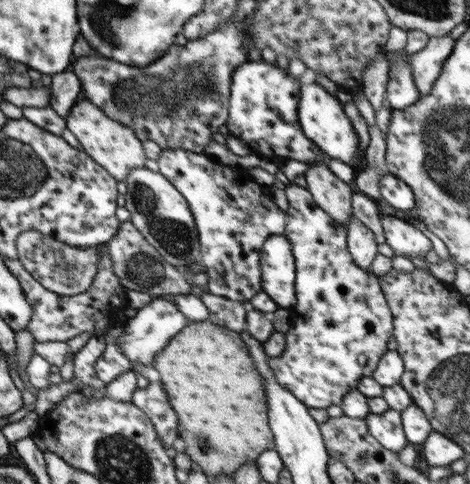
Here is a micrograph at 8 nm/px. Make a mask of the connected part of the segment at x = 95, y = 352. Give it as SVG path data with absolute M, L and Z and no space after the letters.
M103 335L92 336L89 342L75 355L74 378L71 382L77 384L79 388L81 386L94 387L96 390L103 388L105 384L96 375L94 364L103 355L105 348Z

